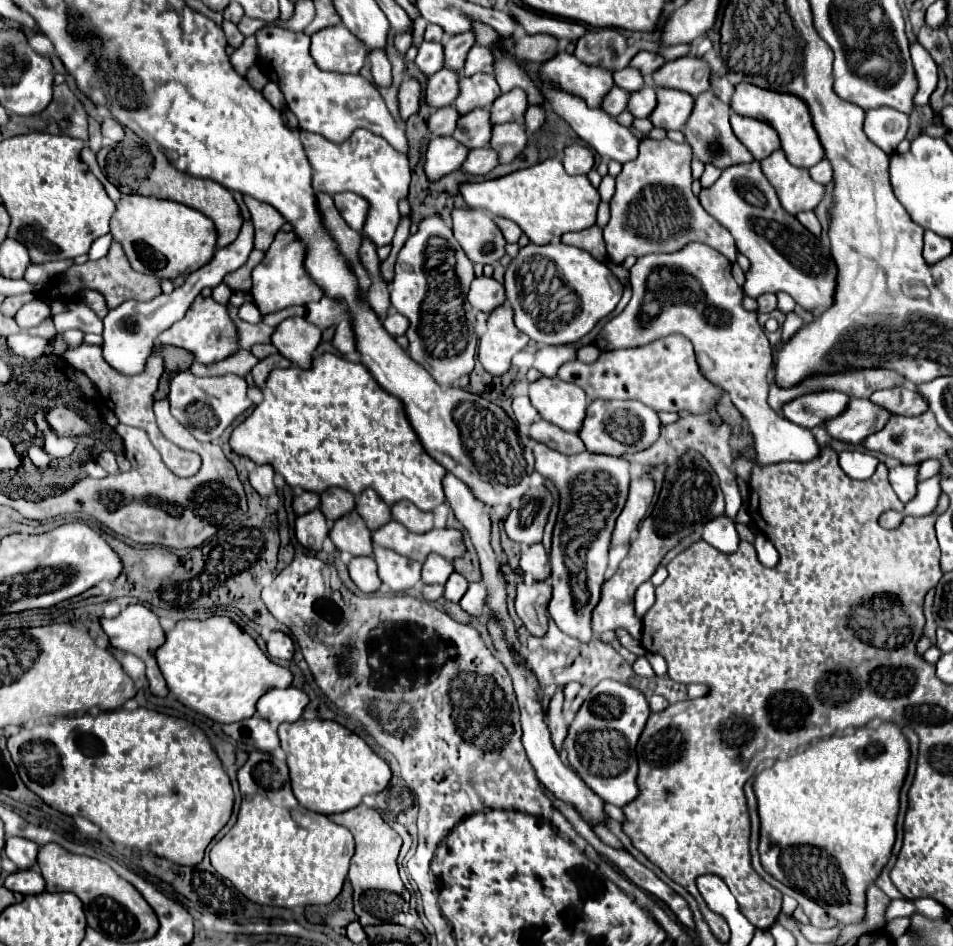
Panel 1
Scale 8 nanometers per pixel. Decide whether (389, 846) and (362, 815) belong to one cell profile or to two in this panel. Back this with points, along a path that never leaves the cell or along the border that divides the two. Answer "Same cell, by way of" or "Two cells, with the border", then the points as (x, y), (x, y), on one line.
Same cell, by way of (378, 832)

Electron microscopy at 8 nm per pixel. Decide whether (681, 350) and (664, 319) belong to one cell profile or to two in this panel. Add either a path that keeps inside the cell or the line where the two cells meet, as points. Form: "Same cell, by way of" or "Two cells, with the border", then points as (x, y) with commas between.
Two cells, with the border (601, 351), (644, 346), (669, 334), (684, 334), (693, 345), (701, 372), (724, 391)

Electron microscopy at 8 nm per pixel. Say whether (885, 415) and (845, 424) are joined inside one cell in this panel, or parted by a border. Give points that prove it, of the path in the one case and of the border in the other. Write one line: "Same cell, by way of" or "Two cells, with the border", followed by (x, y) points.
Same cell, by way of (870, 413)

